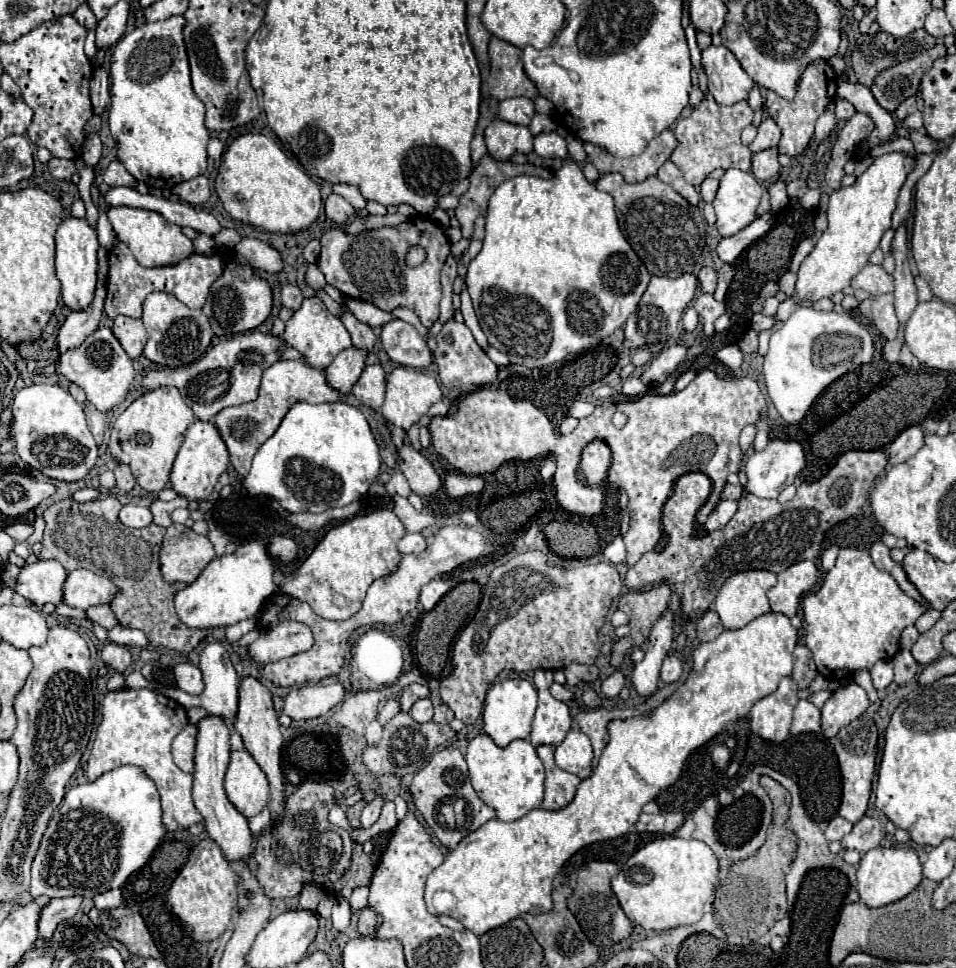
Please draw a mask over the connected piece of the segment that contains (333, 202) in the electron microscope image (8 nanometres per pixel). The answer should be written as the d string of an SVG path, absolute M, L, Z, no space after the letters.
M331 193L325 201L325 215L335 223L345 225L349 219L355 217L355 209L341 195Z

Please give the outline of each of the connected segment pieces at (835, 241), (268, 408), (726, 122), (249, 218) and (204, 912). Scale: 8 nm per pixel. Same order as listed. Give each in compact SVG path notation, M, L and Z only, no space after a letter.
M885 153L877 157L865 173L861 173L851 187L841 187L831 193L827 219L829 227L819 237L811 255L801 263L797 273L795 295L785 299L779 305L777 321L785 321L799 305L811 305L821 297L831 297L837 291L843 291L849 281L863 269L869 261L869 255L879 247L879 241L887 229L891 229L891 213L895 211L897 197L905 185L907 175L915 169L917 157L905 153Z
M277 361L275 365L267 367L263 371L263 381L259 389L259 397L251 403L243 403L237 407L227 407L215 417L215 425L221 431L221 437L229 449L229 459L237 471L239 477L245 477L249 473L251 461L259 445L275 433L281 419L289 411L289 407L297 401L307 403L327 403L327 401L341 401L345 395L333 389L327 383L325 369L311 367L307 361Z
M705 97L697 109L687 119L675 123L675 137L679 141L677 149L671 153L671 161L683 171L685 181L693 187L699 187L703 179L715 169L729 169L737 167L741 171L751 169L751 149L741 143L739 135L743 127L753 121L753 109L747 101L739 101L731 107L715 103L713 97Z
M245 133L227 147L215 179L215 193L233 219L271 233L307 229L323 207L319 185L281 151L275 139L261 133Z
M203 839L191 849L185 867L169 889L167 903L171 905L173 913L183 921L185 929L195 941L213 941L231 923L237 899L239 887L231 865L225 861L221 849L215 845L213 839Z

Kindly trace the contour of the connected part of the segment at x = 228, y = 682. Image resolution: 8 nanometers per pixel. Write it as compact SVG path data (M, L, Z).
M217 641L209 643L199 653L199 669L203 673L203 683L205 683L203 693L187 699L179 699L179 703L185 709L203 707L207 713L231 721L237 709L239 679L227 649Z

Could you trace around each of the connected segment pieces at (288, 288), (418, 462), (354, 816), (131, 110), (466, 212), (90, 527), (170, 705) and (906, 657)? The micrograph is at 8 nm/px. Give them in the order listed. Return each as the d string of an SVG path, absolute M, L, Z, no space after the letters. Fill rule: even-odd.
M283 285L281 289L281 297L283 297L283 305L289 309L299 309L299 305L303 303L303 293L297 285Z
M403 445L399 451L399 467L401 473L407 477L409 487L413 493L417 493L423 499L435 497L435 493L441 489L443 481L429 459L425 459L419 451L415 451L411 445Z
M359 801L359 803L355 803L353 807L347 809L347 819L349 819L349 823L351 823L353 829L361 829L361 821L359 821L359 817L361 817L363 807L365 807L365 801Z
M183 15L169 17L165 21L143 23L133 31L125 33L111 49L111 111L109 127L117 143L117 157L125 169L137 179L157 189L171 189L181 181L189 181L207 169L207 141L209 131L203 123L205 105L193 93L189 77L189 59L183 41L183 27L187 19Z
M489 155L481 157L479 165L473 169L473 173L469 175L469 189L467 193L461 197L459 207L455 209L455 217L461 223L461 233L465 239L471 239L473 235L473 223L479 215L485 215L487 211L487 199L493 193L493 189L515 175L541 175L547 177L547 169L543 167L535 167L535 165L513 165L507 161L493 161Z
M109 495L105 499L99 501L89 501L89 503L75 503L71 499L59 501L55 505L51 505L43 517L47 521L45 527L45 535L43 535L43 551L41 557L43 559L55 559L69 572L77 568L89 569L93 573L99 573L103 577L109 577L111 583L119 589L119 593L113 597L111 601L111 609L117 617L117 621L123 627L131 627L131 629L139 629L147 635L149 645L153 647L165 647L165 649L175 649L175 651L193 651L209 633L207 629L191 629L187 627L173 605L175 595L185 587L183 583L167 583L161 577L159 571L159 549L163 543L163 535L165 535L165 527L161 525L147 525L143 529L131 529L127 525L123 525L117 519L117 513L121 509L121 503L117 501L115 495Z
M121 689L107 693L103 699L103 719L97 727L97 737L87 761L87 777L95 781L103 773L119 765L143 767L145 775L155 783L161 795L163 825L167 831L185 831L203 821L191 799L193 777L177 769L171 761L171 743L179 731L187 727L185 709L161 693L149 689Z
M901 649L895 657L893 657L893 663L895 663L895 683L897 685L905 685L909 679L915 677L917 669L919 669L919 663L913 659L911 651L909 649Z

